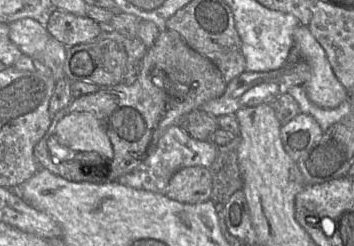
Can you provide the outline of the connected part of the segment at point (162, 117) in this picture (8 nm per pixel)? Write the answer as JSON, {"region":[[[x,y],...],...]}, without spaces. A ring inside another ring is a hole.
{"region":[[[164,29],[142,59],[136,81],[131,85],[121,82],[100,87],[91,94],[72,99],[70,104],[51,119],[46,134],[34,147],[34,156],[40,168],[73,182],[110,183],[139,166],[151,154],[168,127],[177,125],[185,114],[201,109],[209,100],[222,96],[226,90],[220,70],[208,58],[193,50],[175,31]],[[88,112],[95,116],[107,134],[113,148],[110,160],[99,165],[82,165],[75,160],[60,160],[52,156],[48,141],[56,125],[66,115]]]}

